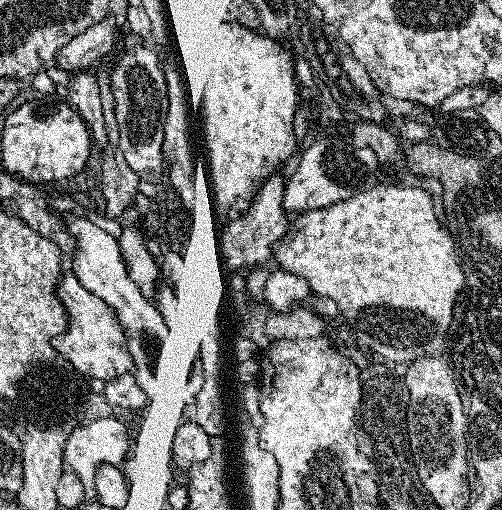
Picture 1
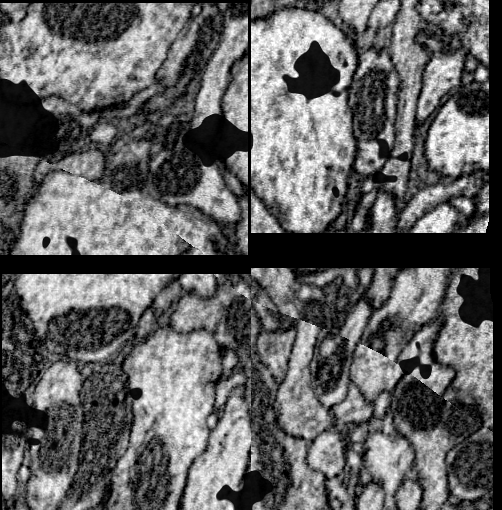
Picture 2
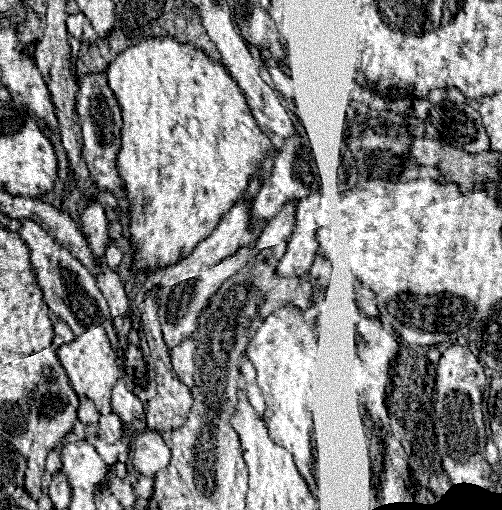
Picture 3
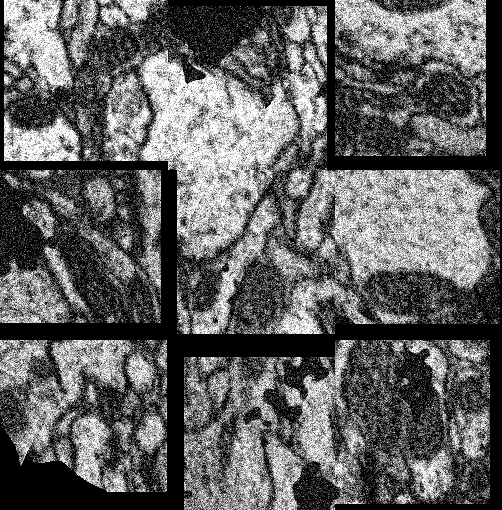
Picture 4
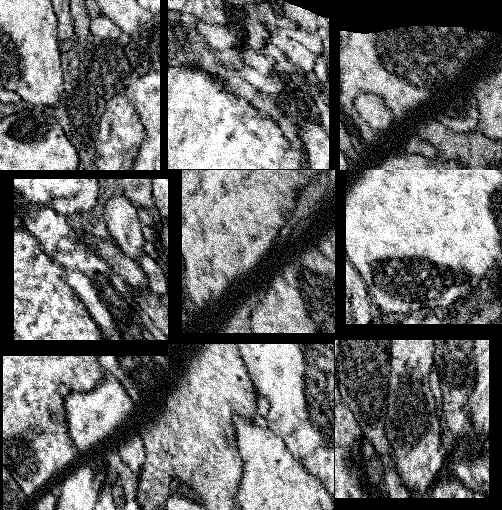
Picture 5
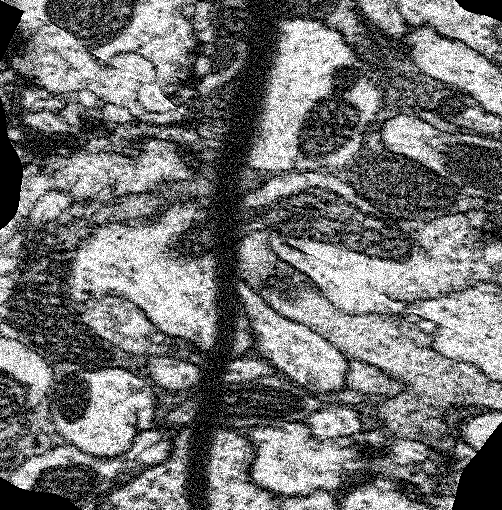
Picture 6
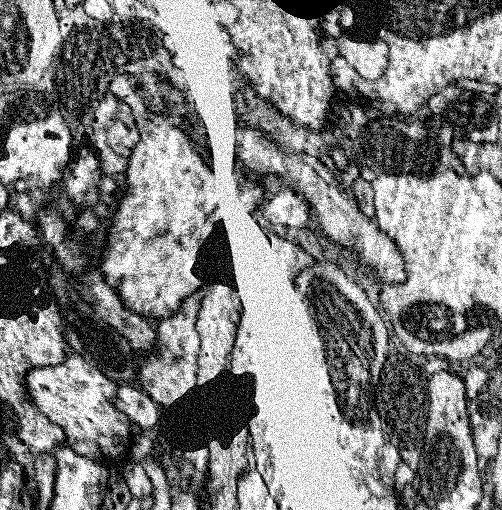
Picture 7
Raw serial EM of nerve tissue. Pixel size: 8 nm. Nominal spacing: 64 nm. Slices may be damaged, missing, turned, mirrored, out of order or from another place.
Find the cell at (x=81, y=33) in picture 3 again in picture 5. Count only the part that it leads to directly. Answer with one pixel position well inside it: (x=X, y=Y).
(x=102, y=26)

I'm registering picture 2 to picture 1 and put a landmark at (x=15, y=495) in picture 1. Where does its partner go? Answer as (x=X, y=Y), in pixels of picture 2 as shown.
(x=455, y=504)

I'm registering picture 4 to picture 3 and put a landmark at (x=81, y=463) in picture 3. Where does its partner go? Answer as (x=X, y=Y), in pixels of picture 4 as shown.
(x=89, y=433)

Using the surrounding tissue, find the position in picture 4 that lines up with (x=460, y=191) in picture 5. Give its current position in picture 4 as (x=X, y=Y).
(x=460, y=206)

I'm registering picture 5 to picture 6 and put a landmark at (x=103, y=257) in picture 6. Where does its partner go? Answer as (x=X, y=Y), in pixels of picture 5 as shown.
(x=174, y=98)

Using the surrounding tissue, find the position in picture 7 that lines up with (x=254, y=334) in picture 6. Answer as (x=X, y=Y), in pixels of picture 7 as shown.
(x=169, y=306)

